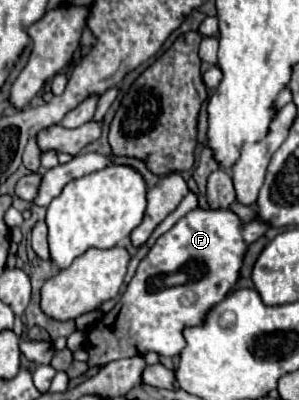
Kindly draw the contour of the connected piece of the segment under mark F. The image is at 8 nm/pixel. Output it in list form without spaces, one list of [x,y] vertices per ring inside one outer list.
[[[195,207],[185,217],[181,217],[167,233],[163,233],[149,253],[139,261],[137,271],[133,279],[129,281],[125,293],[119,297],[115,311],[117,315],[109,319],[101,319],[97,325],[93,325],[87,331],[87,367],[95,365],[107,365],[109,361],[121,359],[121,357],[133,357],[133,355],[145,355],[149,351],[155,351],[165,357],[175,357],[185,347],[183,331],[187,327],[197,327],[205,321],[207,313],[221,303],[227,293],[235,287],[239,279],[239,271],[243,265],[243,255],[247,247],[259,239],[270,228],[267,223],[258,220],[249,221],[247,227],[241,227],[241,219],[233,211],[211,211]]]

